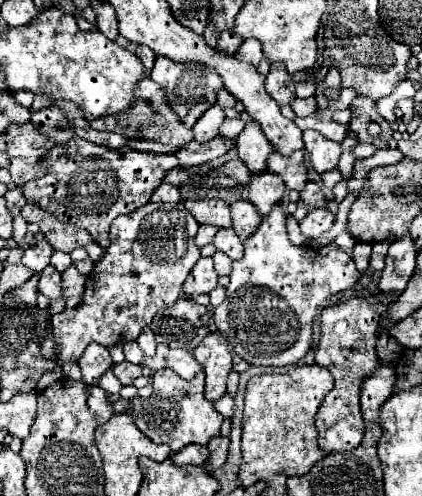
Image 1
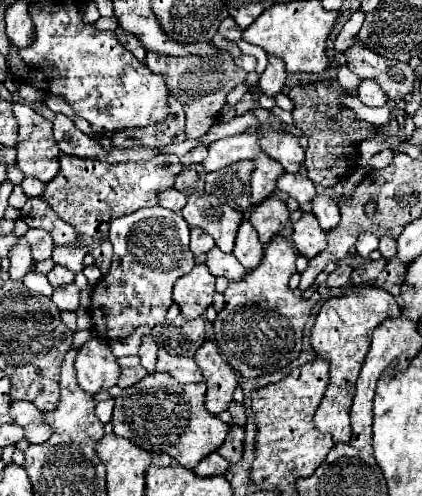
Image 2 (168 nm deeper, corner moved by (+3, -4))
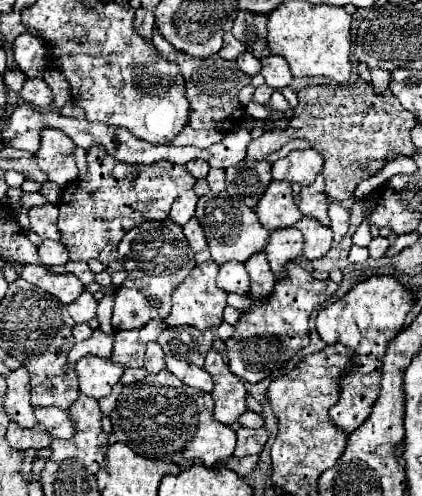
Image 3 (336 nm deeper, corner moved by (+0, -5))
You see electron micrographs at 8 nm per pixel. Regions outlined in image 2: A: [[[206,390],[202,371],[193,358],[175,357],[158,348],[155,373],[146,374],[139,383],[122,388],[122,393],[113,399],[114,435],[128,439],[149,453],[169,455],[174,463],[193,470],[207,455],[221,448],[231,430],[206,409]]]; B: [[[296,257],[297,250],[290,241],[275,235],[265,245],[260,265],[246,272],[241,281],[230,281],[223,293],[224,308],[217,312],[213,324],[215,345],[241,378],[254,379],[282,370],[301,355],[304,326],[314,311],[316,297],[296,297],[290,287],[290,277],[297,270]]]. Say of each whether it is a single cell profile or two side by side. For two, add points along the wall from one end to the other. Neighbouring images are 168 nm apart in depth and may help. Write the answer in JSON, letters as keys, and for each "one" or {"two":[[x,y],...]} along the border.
{"A":{"two":[[155,372],[167,372],[183,383],[202,382]]},"B":"one"}

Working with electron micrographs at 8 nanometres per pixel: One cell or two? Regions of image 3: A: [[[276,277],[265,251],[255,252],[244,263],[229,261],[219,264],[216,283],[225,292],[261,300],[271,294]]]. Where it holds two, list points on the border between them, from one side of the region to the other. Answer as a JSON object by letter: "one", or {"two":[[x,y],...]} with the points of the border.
{"A":{"two":[[244,263],[244,269],[249,277],[249,296]]}}

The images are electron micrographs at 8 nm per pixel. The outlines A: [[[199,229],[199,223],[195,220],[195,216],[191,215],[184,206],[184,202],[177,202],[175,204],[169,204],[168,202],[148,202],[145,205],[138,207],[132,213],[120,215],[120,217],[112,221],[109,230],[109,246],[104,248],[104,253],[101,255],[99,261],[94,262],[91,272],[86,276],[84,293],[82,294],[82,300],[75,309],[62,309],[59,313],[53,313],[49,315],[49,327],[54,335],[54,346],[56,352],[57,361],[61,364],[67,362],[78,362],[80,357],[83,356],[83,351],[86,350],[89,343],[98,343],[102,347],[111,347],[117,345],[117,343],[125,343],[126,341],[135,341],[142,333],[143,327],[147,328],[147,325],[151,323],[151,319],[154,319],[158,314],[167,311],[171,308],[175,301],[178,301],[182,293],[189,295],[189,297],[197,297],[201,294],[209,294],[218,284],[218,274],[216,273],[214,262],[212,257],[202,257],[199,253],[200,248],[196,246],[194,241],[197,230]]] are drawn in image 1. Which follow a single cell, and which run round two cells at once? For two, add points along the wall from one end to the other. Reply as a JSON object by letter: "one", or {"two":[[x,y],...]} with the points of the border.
{"A":{"two":[[201,257],[194,263],[182,283],[182,292]]}}

